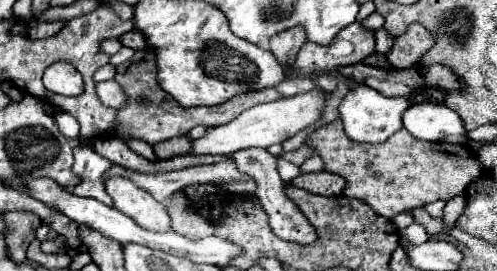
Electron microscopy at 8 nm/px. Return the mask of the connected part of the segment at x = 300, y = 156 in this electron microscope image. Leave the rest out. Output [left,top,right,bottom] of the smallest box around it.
[280,145,316,167]

